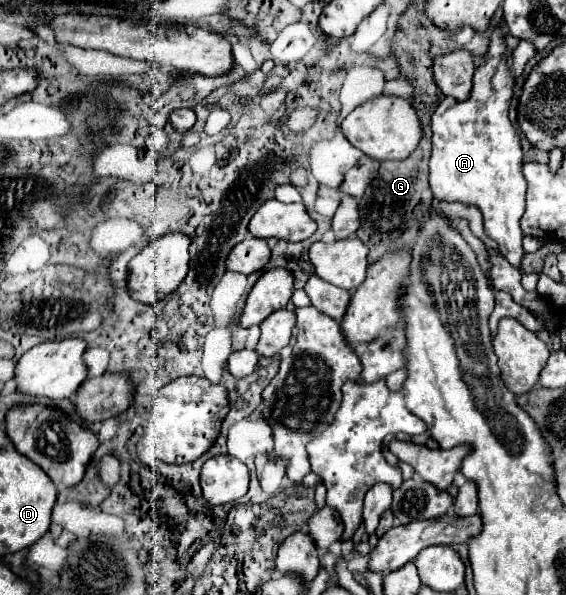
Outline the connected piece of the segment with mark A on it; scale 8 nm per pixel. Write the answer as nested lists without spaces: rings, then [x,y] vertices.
[[[499,22],[491,34],[485,62],[475,70],[473,90],[465,102],[445,98],[433,114],[433,152],[429,162],[429,182],[435,200],[465,202],[479,206],[485,234],[499,244],[509,264],[519,268],[525,254],[521,246],[523,232],[519,220],[525,212],[527,182],[521,172],[523,150],[515,126],[509,120],[513,98],[513,76],[505,46],[505,22]]]

